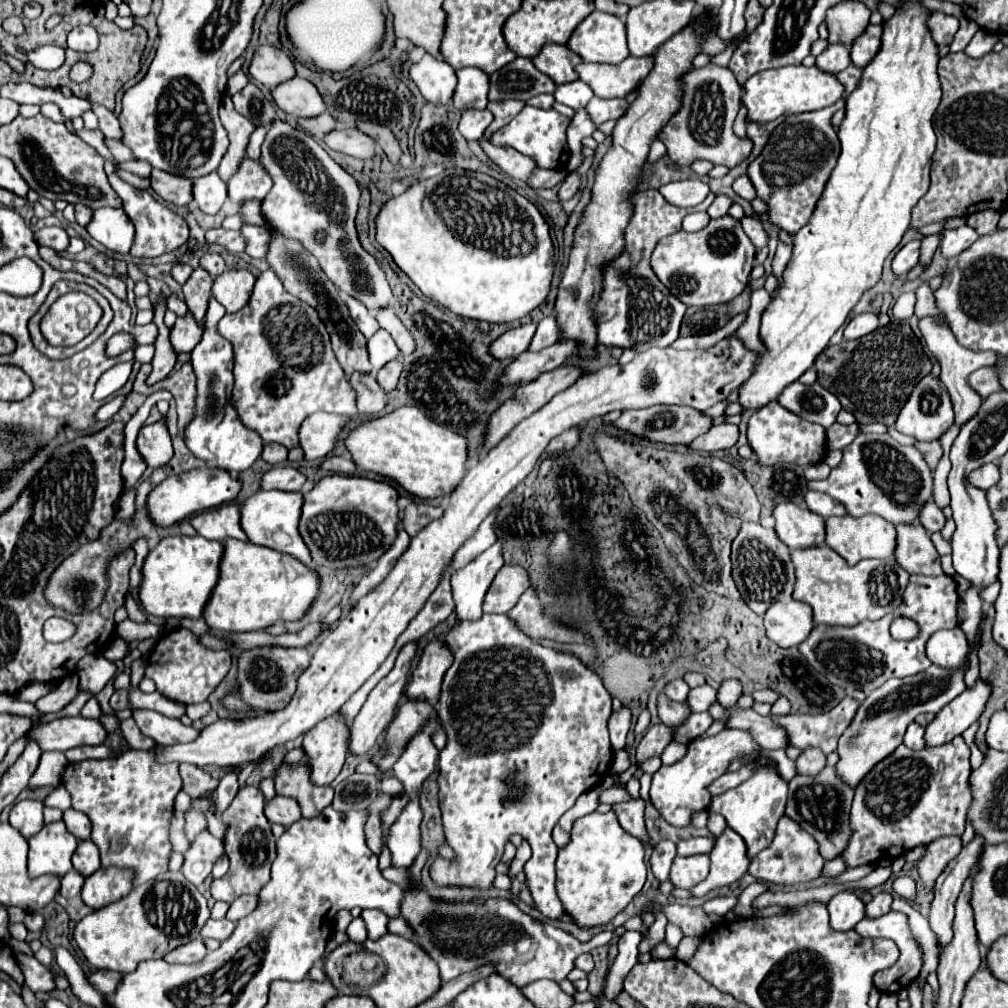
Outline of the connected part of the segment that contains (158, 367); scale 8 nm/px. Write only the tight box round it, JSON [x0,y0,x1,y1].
[145,303,177,385]

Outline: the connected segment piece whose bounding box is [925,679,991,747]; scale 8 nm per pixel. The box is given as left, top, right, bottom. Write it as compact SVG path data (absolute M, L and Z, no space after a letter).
M977 679L975 687L963 691L951 703L947 703L925 727L925 747L939 747L961 735L973 721L981 717L989 693L989 685Z

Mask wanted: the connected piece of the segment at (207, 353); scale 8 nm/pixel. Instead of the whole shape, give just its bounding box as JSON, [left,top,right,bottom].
[185,297,263,473]

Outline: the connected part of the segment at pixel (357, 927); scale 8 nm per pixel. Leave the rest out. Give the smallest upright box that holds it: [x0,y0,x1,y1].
[347,917,367,943]

